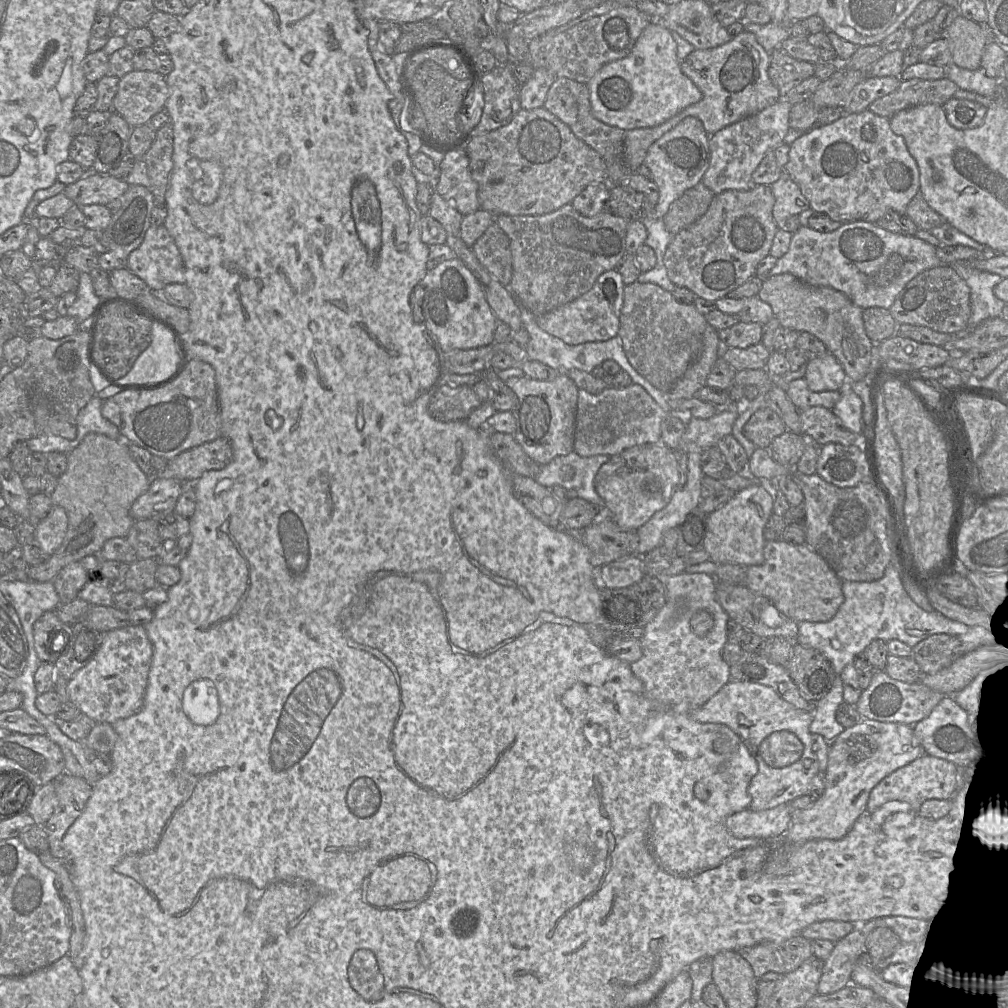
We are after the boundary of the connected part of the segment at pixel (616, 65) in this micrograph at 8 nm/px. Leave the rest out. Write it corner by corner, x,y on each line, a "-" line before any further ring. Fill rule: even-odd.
652,21
628,56
605,64
588,82
593,116
607,125
628,131
656,127
696,104
703,94
683,74
680,63
671,31
659,21

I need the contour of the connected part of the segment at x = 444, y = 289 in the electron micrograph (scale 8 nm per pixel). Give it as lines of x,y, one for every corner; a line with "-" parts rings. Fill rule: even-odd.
458,258
439,263
428,270
410,295
413,318
425,324
429,334
443,353
491,345
497,318
486,301
482,288
473,273

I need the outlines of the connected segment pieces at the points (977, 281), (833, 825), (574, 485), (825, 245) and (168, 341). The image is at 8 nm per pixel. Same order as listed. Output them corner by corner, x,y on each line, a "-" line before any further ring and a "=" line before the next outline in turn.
956,261
951,265
955,266
959,275
970,288
971,315
968,324
966,328
957,333
949,333
954,334
956,338
962,338
969,335
985,319
1001,316
1006,303
994,294
994,287
1003,280
1003,277
995,273
980,271
972,267
969,261
=
862,719
860,723
845,728
829,742
824,793
811,806
792,811
785,838
791,843
843,838
857,818
866,812
871,790
883,778
924,754
913,727
907,724
=
575,451
557,456
540,467
534,478
539,484
552,488
561,486
574,495
604,509
604,501
594,487
594,479
600,467
610,460
609,455
582,457
=
854,221
843,223
832,232
819,232
809,226
800,226
792,234
788,251
767,273
767,277
790,273
812,286
828,286
844,293
861,308
890,309
906,284
919,273
944,264
936,254
936,247
915,236
901,235
878,227
875,223
=
153,320
149,346
135,361
130,372
116,385
155,385
169,377
180,362
172,332
162,322

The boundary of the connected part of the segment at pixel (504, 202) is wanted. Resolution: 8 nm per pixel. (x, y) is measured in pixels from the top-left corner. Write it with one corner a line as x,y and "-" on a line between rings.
544,107
534,109
520,109
513,119
506,125
492,130
483,135
472,136
466,144
466,152
469,157
470,172
478,185
478,199
480,207
495,215
544,215
554,212
566,204
571,204
572,200
580,194
588,185
607,183
607,168
601,156
589,145
579,139
560,119
549,112

